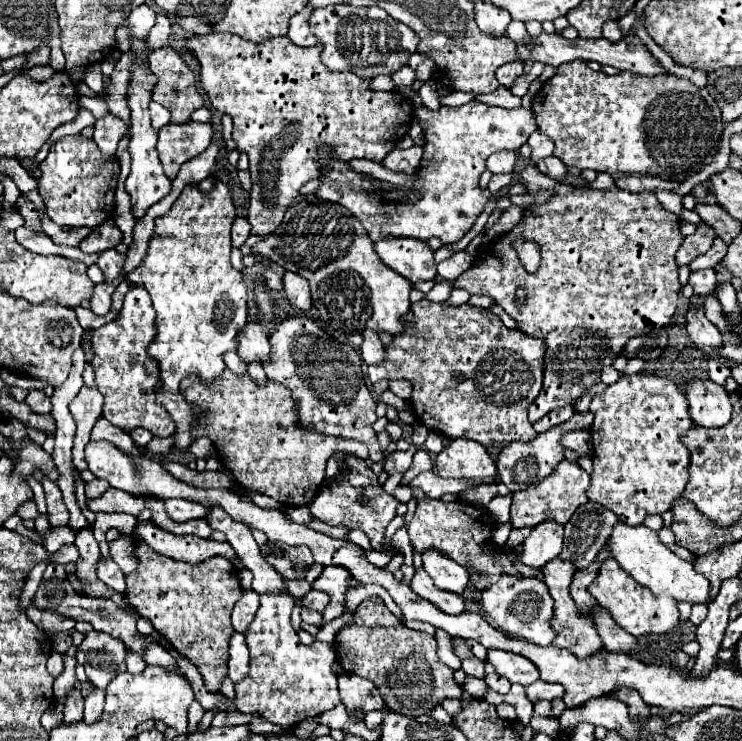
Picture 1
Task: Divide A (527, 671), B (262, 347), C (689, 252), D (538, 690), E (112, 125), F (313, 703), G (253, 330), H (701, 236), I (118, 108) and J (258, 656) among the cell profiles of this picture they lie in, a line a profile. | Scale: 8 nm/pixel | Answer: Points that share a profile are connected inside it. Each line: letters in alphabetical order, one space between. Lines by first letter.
A
B G
C H
D
E
F J
I

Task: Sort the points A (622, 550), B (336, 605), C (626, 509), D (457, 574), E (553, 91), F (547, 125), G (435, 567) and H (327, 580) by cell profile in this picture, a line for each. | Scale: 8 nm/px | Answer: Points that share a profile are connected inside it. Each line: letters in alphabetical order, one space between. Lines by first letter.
A
B H
C
D G
E F

